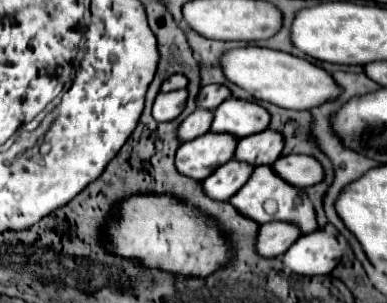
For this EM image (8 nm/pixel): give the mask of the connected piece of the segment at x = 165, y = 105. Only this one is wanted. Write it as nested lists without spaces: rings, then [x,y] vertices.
[[[177,89],[173,93],[159,93],[153,103],[155,121],[173,121],[181,115],[187,103],[187,89]]]

